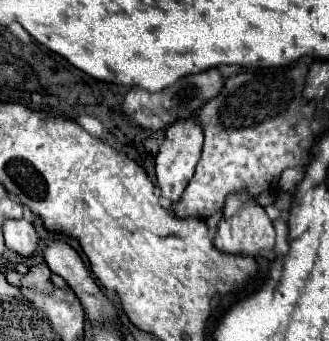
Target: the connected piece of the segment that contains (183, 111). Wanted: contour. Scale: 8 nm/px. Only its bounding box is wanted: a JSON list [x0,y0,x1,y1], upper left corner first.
[122,69,224,131]

